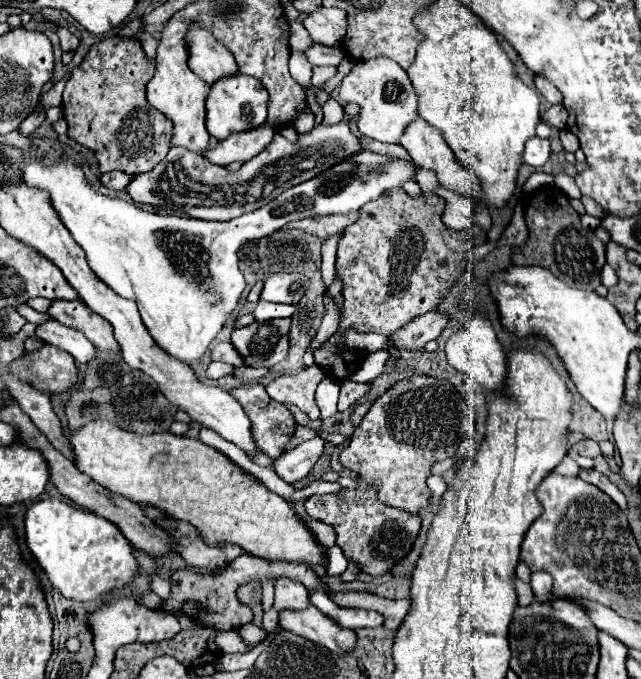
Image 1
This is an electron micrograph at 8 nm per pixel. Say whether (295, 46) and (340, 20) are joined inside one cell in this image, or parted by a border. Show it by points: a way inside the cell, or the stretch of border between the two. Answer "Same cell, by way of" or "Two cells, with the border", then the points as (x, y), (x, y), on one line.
Two cells, with the border (308, 14), (308, 17), (304, 20), (304, 28), (306, 28), (306, 30), (308, 31), (310, 38), (312, 38), (313, 40), (313, 43)

